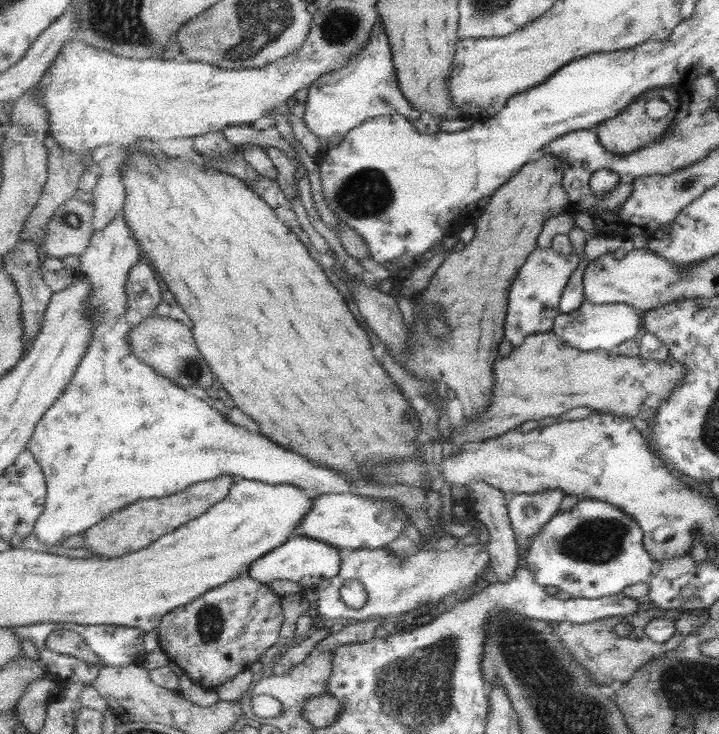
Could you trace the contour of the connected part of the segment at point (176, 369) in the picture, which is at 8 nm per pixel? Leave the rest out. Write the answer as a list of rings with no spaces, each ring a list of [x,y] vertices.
[[[155,315],[143,318],[128,334],[132,353],[160,374],[172,379],[180,387],[209,388],[215,380],[211,366],[201,354],[190,323],[171,317]]]

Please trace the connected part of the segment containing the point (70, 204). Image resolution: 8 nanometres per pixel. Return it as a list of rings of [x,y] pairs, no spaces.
[[[73,198],[59,208],[51,219],[44,242],[40,246],[43,257],[58,259],[67,256],[82,257],[87,252],[95,233],[94,201]]]

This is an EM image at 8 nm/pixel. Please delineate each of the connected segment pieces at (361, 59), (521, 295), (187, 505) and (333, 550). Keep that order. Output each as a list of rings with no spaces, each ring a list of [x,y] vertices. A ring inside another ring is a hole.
[[[383,22],[372,30],[368,45],[344,67],[326,74],[308,88],[305,115],[306,126],[318,137],[321,150],[333,150],[348,134],[370,118],[402,114],[423,134],[439,132],[445,114],[431,114],[417,110],[401,92],[390,40]]]
[[[537,247],[528,256],[526,263],[520,268],[509,296],[504,338],[512,344],[513,349],[520,348],[530,334],[550,331],[555,324],[556,316],[560,313],[558,311],[560,295],[567,284],[569,274],[573,272],[579,260],[575,253],[560,255],[551,247],[548,249]]]
[[[225,476],[196,483],[177,494],[163,498],[140,499],[132,505],[111,513],[104,521],[85,531],[83,533],[85,546],[99,557],[121,557],[147,548],[160,536],[187,525],[189,521],[207,513],[217,502],[224,501],[233,486],[233,478],[233,476]]]
[[[297,533],[285,542],[284,545],[278,546],[271,553],[264,557],[258,558],[249,570],[248,574],[251,578],[257,579],[259,582],[269,584],[273,580],[290,580],[291,582],[301,582],[303,576],[307,580],[306,588],[317,585],[317,578],[334,578],[340,573],[342,563],[342,555],[344,551],[337,546],[319,542],[314,538],[309,538],[307,534]],[[309,578],[315,580],[315,584],[309,584]]]

